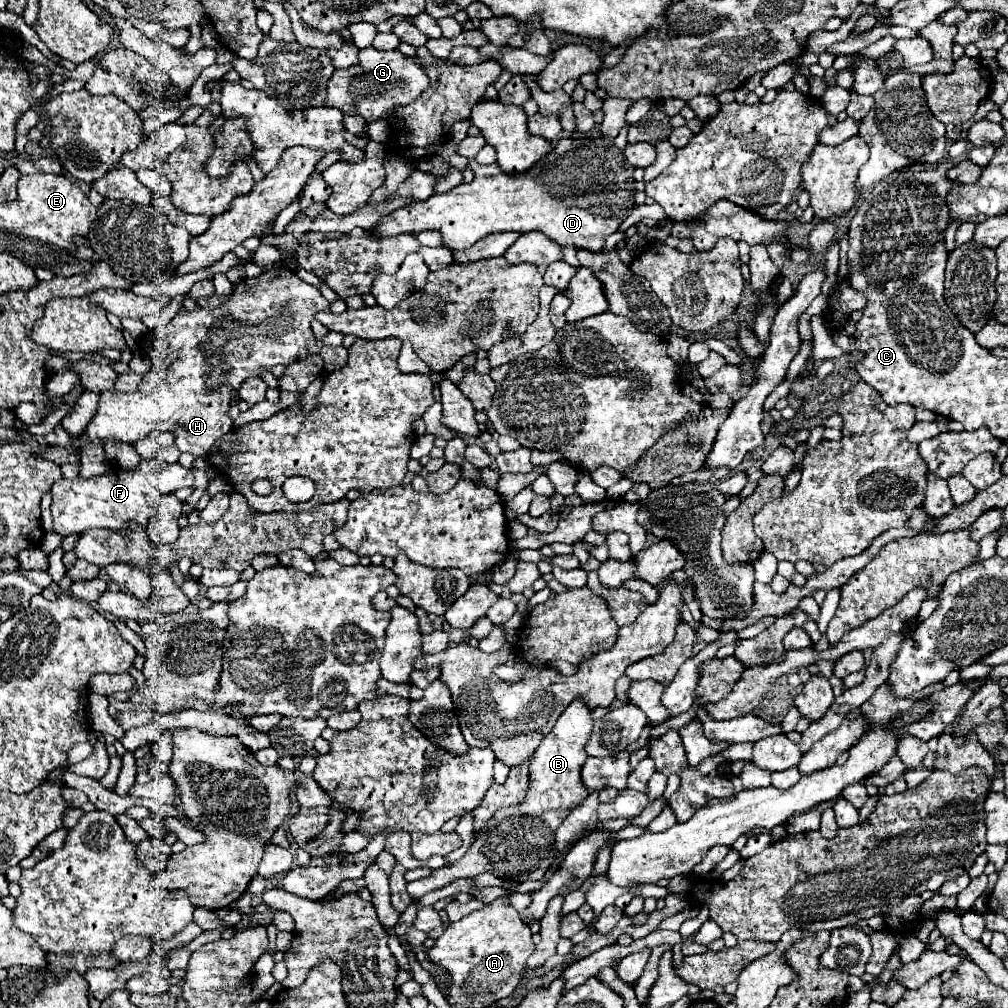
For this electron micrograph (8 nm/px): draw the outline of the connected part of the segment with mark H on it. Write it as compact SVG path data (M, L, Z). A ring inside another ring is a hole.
M280 267L264 271L256 279L242 279L234 285L230 299L214 310L197 307L187 312L182 308L165 327L148 333L142 347L152 367L138 389L134 393L102 391L98 411L82 439L72 439L72 445L66 447L52 443L40 457L56 465L80 463L84 443L136 443L160 431L174 433L174 443L182 453L204 457L214 441L232 429L234 421L228 415L232 391L260 369L290 365L298 359L300 349L314 347L316 337L310 323L318 311L328 307L330 303L316 287L304 283L292 269Z

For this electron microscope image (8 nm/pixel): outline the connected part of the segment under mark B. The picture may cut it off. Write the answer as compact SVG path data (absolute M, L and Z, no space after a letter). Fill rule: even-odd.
M576 699L558 717L554 729L544 737L540 747L530 759L530 787L526 799L516 807L500 809L488 819L486 827L478 833L476 843L466 855L450 867L434 869L428 877L406 885L410 897L422 897L428 891L442 889L460 877L476 877L480 873L492 873L504 881L540 881L550 871L556 859L556 829L568 817L568 813L588 797L588 791L580 779L582 763L586 761L586 741L590 739L592 719L586 705Z

